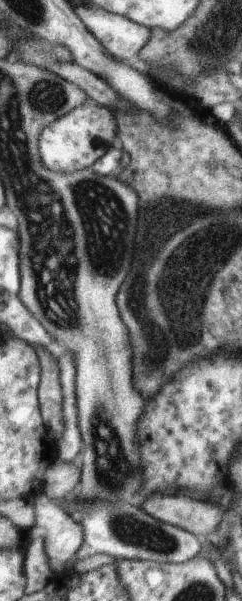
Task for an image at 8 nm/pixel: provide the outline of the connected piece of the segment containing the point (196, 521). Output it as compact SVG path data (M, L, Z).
M185 495L151 496L138 508L146 514L173 526L178 526L200 538L212 536L220 523L222 510L215 503L204 503Z

